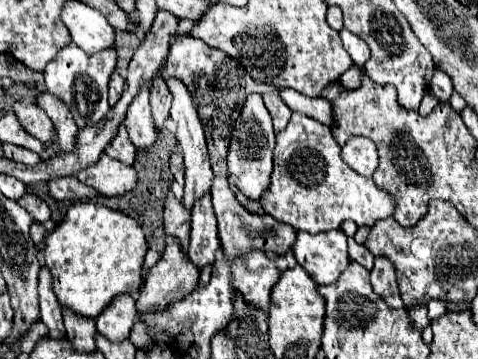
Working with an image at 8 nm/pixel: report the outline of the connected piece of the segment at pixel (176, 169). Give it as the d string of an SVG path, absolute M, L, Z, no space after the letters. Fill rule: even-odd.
M174 153L174 155L170 157L170 169L172 169L174 179L176 179L180 185L184 185L184 159L182 159L180 153Z

